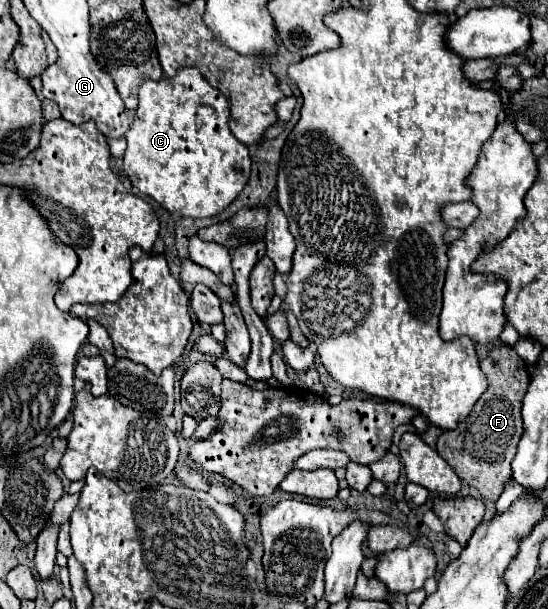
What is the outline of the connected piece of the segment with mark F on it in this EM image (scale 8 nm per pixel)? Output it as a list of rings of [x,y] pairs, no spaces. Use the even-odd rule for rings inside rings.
[[[510,346],[492,348],[480,366],[488,380],[486,392],[458,428],[448,430],[438,438],[436,450],[454,468],[462,482],[466,482],[470,488],[476,488],[482,498],[496,502],[504,492],[506,482],[512,478],[510,462],[516,454],[518,440],[524,434],[520,408],[530,376],[526,372],[526,362]]]

